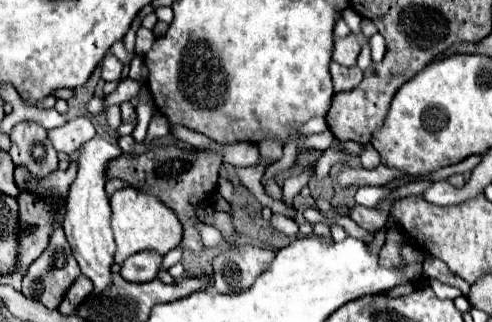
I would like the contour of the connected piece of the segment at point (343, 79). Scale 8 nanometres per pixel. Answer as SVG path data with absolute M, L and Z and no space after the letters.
M331 62L329 66L329 72L333 76L333 86L335 86L335 92L345 92L345 90L353 90L359 86L361 78L363 78L363 72L357 68L357 66L341 66L337 62Z

